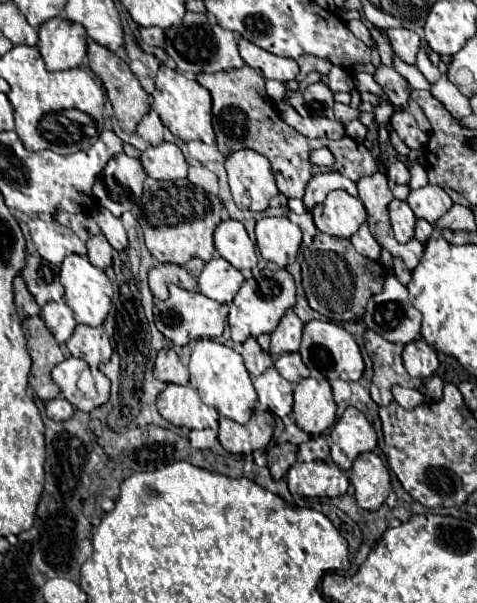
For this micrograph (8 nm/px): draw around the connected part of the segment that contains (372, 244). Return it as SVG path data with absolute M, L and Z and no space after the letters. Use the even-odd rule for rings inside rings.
M362 224L360 230L350 238L350 242L354 244L354 248L356 248L362 256L366 256L366 258L370 258L370 260L378 260L378 258L380 258L382 248L380 248L380 244L372 238L372 234L370 234L370 230L368 230L368 224Z

